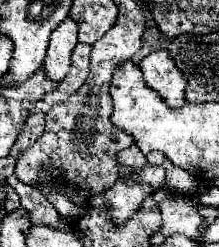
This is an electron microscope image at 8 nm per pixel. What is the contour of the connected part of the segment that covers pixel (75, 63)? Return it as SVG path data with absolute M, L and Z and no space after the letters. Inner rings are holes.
M77 43L71 55L71 71L63 81L77 81L77 89L85 83L91 65L91 45Z

